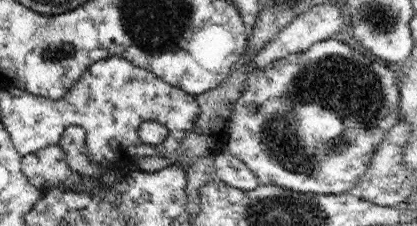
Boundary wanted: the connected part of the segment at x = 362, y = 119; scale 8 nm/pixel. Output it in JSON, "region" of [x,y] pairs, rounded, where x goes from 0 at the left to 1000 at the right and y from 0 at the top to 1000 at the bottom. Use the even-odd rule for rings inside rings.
{"region":[[[808,164],[765,181],[717,239],[664,261],[631,310],[600,323],[590,363],[595,363],[595,385],[561,465],[544,655],[556,673],[556,686],[576,699],[590,739],[609,765],[624,823],[657,814],[719,854],[758,854],[763,863],[830,854],[835,836],[859,823],[873,765],[878,765],[878,748],[882,748],[882,730],[892,721],[892,695],[897,695],[906,642],[930,597],[935,571],[962,531],[957,372],[950,372],[950,341],[926,292],[923,270],[887,261],[863,235],[861,221],[811,181]]]}

